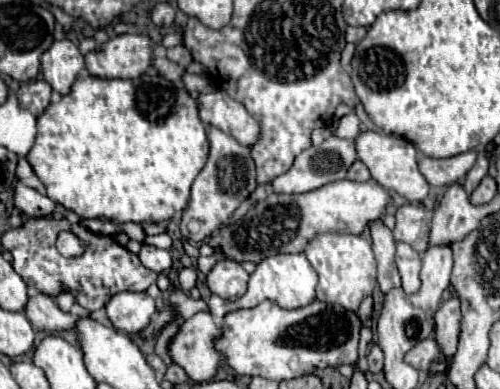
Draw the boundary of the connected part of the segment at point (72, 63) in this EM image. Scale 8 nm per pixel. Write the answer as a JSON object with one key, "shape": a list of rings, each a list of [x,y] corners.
{"shape":[[[66,38],[52,42],[46,54],[42,54],[44,80],[62,96],[70,92],[70,86],[82,68],[84,56],[80,54],[78,46]]]}

